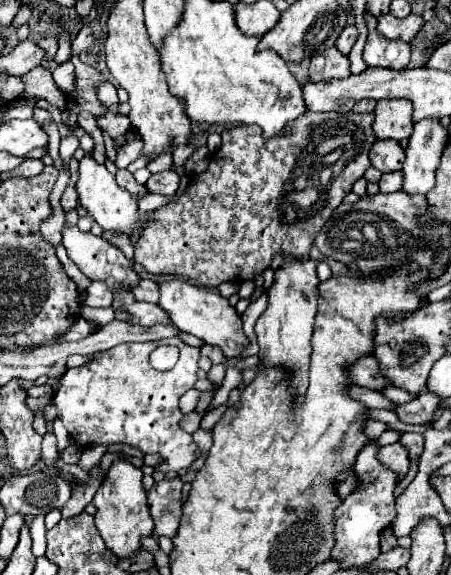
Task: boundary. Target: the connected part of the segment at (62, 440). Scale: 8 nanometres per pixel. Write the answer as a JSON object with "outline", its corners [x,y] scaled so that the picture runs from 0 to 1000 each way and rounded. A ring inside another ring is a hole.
{"outline":[[[122,730],[122,734],[118,734],[118,755],[126,758],[126,779],[140,786],[140,783],[157,772],[157,758],[149,755],[149,748],[135,741],[135,734],[131,734],[131,730]]]}

